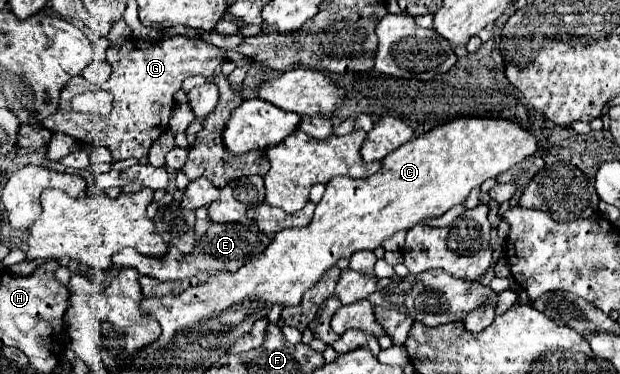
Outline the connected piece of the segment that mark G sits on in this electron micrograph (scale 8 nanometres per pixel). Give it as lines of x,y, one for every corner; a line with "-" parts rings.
171,36
157,42
127,40
117,46
109,46
107,60
111,62
111,76
103,90
113,96
113,110
107,116
83,114
73,110
71,100
83,94
83,78
75,76
61,90
59,108
55,114
43,120
43,126
51,132
63,132
83,142
103,144
113,152
113,160
143,158
147,156
151,144
167,130
169,116
173,108
173,94
181,88
181,82
191,74
211,76
217,70
217,60
223,60
223,52
211,44
191,40
185,36

